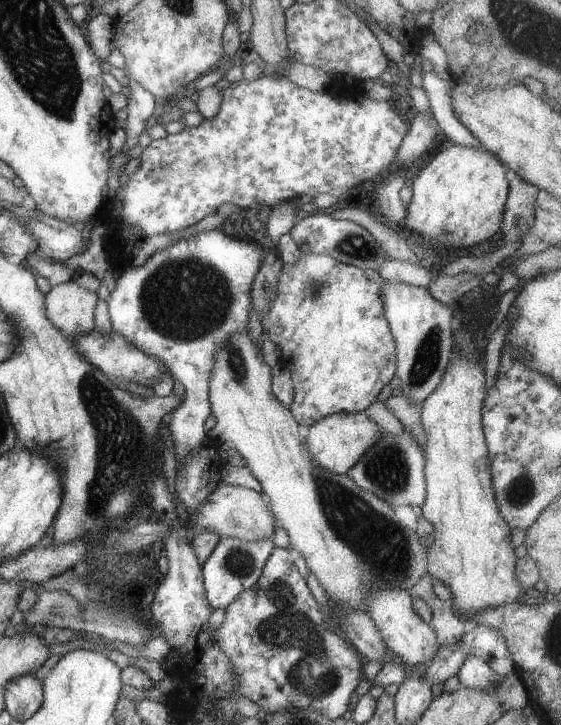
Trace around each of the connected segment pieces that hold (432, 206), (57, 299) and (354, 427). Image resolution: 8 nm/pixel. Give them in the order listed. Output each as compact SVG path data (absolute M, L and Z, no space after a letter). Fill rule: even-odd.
M456 144L456 146L450 146L450 148L442 150L442 152L440 152L440 154L438 154L435 158L432 158L432 161L428 164L428 166L426 166L426 168L424 168L418 176L416 176L414 182L410 183L412 196L410 198L406 198L407 214L405 215L405 221L401 229L409 232L411 235L412 233L418 234L419 236L428 238L428 240L432 240L432 242L436 242L437 245L434 247L436 247L437 250L439 250L439 246L442 246L443 248L450 248L451 251L466 249L479 250L480 248L486 249L488 239L492 238L494 234L499 232L503 224L503 215L509 194L507 170L508 168L503 165L494 154L491 154L482 147L476 149L470 148L470 146L461 146L460 144Z
M71 279L69 282L52 287L52 290L45 295L46 315L66 337L74 339L79 333L90 333L95 328L94 312L98 300L99 296L96 293L80 288L75 280Z
M363 412L332 414L304 429L304 441L314 465L334 475L346 475L381 438L383 432Z

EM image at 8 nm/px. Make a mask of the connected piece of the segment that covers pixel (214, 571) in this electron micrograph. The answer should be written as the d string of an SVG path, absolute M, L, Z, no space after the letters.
M222 536L219 540L206 563L201 566L205 598L212 609L226 609L242 592L253 588L275 548L271 538L242 541Z

